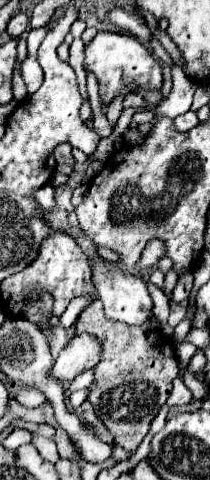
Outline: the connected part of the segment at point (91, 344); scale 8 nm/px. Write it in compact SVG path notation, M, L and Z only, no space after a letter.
M75 335L59 353L53 365L53 375L65 383L73 381L85 369L93 369L101 359L101 341L95 335Z

